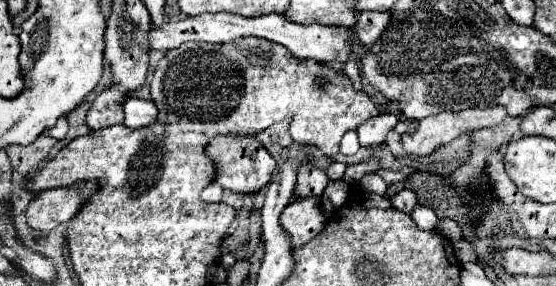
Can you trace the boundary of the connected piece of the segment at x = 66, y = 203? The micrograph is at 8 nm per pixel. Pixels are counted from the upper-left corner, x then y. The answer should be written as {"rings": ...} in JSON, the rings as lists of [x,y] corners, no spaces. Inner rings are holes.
{"rings":[[[91,183],[73,185],[73,187],[57,187],[37,193],[37,197],[29,203],[25,217],[31,229],[47,233],[55,229],[59,223],[69,221],[81,207],[81,203],[95,193],[97,187]]]}

